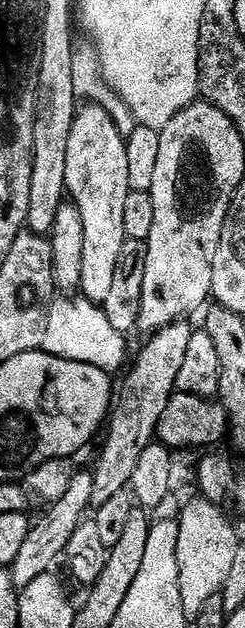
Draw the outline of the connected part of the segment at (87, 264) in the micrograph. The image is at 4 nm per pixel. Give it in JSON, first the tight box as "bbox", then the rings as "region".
{"bbox":[66,104,132,304],"region":[[[84,104],[76,111],[74,128],[70,128],[70,145],[66,148],[66,191],[74,197],[74,205],[82,212],[84,243],[82,244],[83,297],[103,304],[114,284],[114,268],[126,240],[122,228],[126,196],[132,193],[129,181],[127,141],[114,128],[110,112],[95,104]]]}

